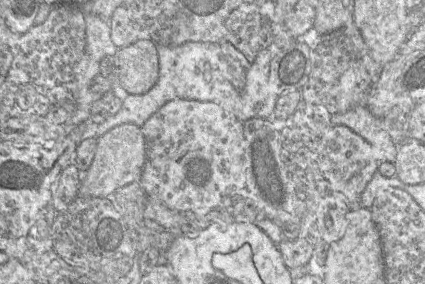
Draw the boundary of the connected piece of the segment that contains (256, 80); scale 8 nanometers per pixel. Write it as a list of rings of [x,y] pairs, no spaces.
[[[193,41],[173,47],[157,45],[157,51],[158,80],[144,94],[128,94],[117,80],[117,68],[115,67],[112,92],[122,101],[122,106],[117,113],[108,115],[103,122],[98,124],[97,137],[123,123],[132,123],[141,127],[165,103],[178,98],[214,102],[243,121],[251,118],[272,117],[278,92],[270,76],[272,54],[268,48],[261,48],[254,62],[246,69],[246,83],[242,91],[236,90],[230,82],[228,66],[219,43]]]

